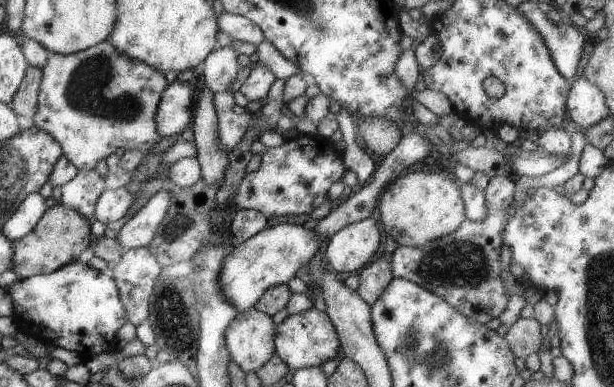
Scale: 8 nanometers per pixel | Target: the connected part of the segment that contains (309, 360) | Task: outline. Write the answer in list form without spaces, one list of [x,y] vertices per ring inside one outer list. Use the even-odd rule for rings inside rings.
[[[314,306],[303,312],[289,315],[275,327],[276,354],[293,370],[319,367],[324,362],[340,356],[341,348],[337,331],[329,315]]]

